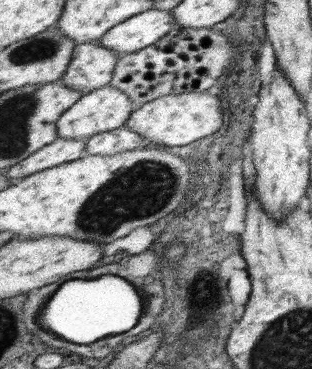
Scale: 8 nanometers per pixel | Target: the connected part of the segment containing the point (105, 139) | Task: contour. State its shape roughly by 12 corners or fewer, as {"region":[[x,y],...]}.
{"region":[[124,125],[94,135],[88,155],[116,155],[138,148],[144,139]]}

